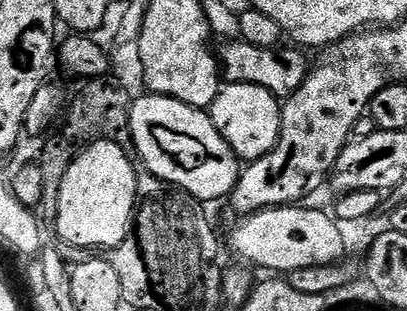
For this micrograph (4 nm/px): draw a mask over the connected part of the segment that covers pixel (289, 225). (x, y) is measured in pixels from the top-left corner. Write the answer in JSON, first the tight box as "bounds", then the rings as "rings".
{"bounds":[232,206,344,273],"rings":[[[308,206],[268,207],[265,211],[255,211],[253,215],[243,216],[239,220],[241,223],[232,231],[233,249],[245,259],[241,259],[245,264],[253,268],[265,267],[268,273],[291,273],[298,269],[339,264],[343,260],[340,258],[344,255],[344,235],[340,232],[341,224],[329,212],[328,216],[326,212],[315,211]]]}

